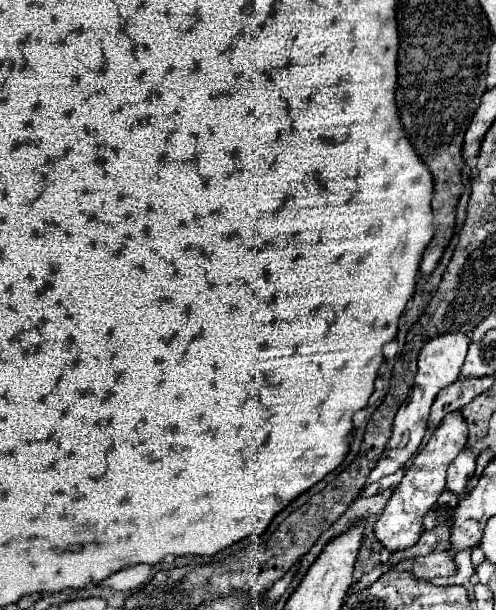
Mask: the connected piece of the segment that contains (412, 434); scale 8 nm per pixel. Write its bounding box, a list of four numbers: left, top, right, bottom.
[369,332,469,484]

